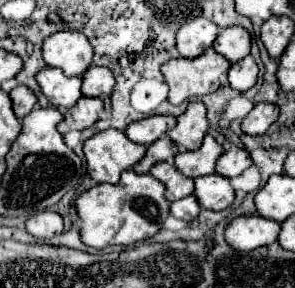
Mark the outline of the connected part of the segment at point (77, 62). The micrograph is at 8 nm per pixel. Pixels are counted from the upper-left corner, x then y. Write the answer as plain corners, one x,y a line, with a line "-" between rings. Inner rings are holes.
65,30
45,38
43,58
67,76
81,76
93,64
93,48
85,34

